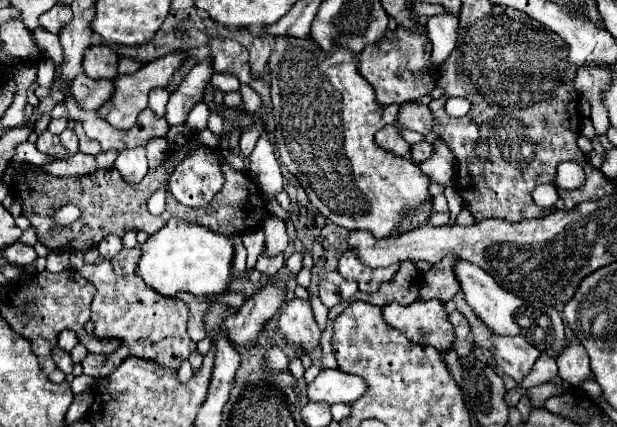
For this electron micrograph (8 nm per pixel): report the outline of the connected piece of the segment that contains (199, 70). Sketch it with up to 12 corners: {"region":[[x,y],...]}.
{"region":[[209,58],[197,62],[169,98],[169,126],[187,122],[203,102],[213,72]]}

